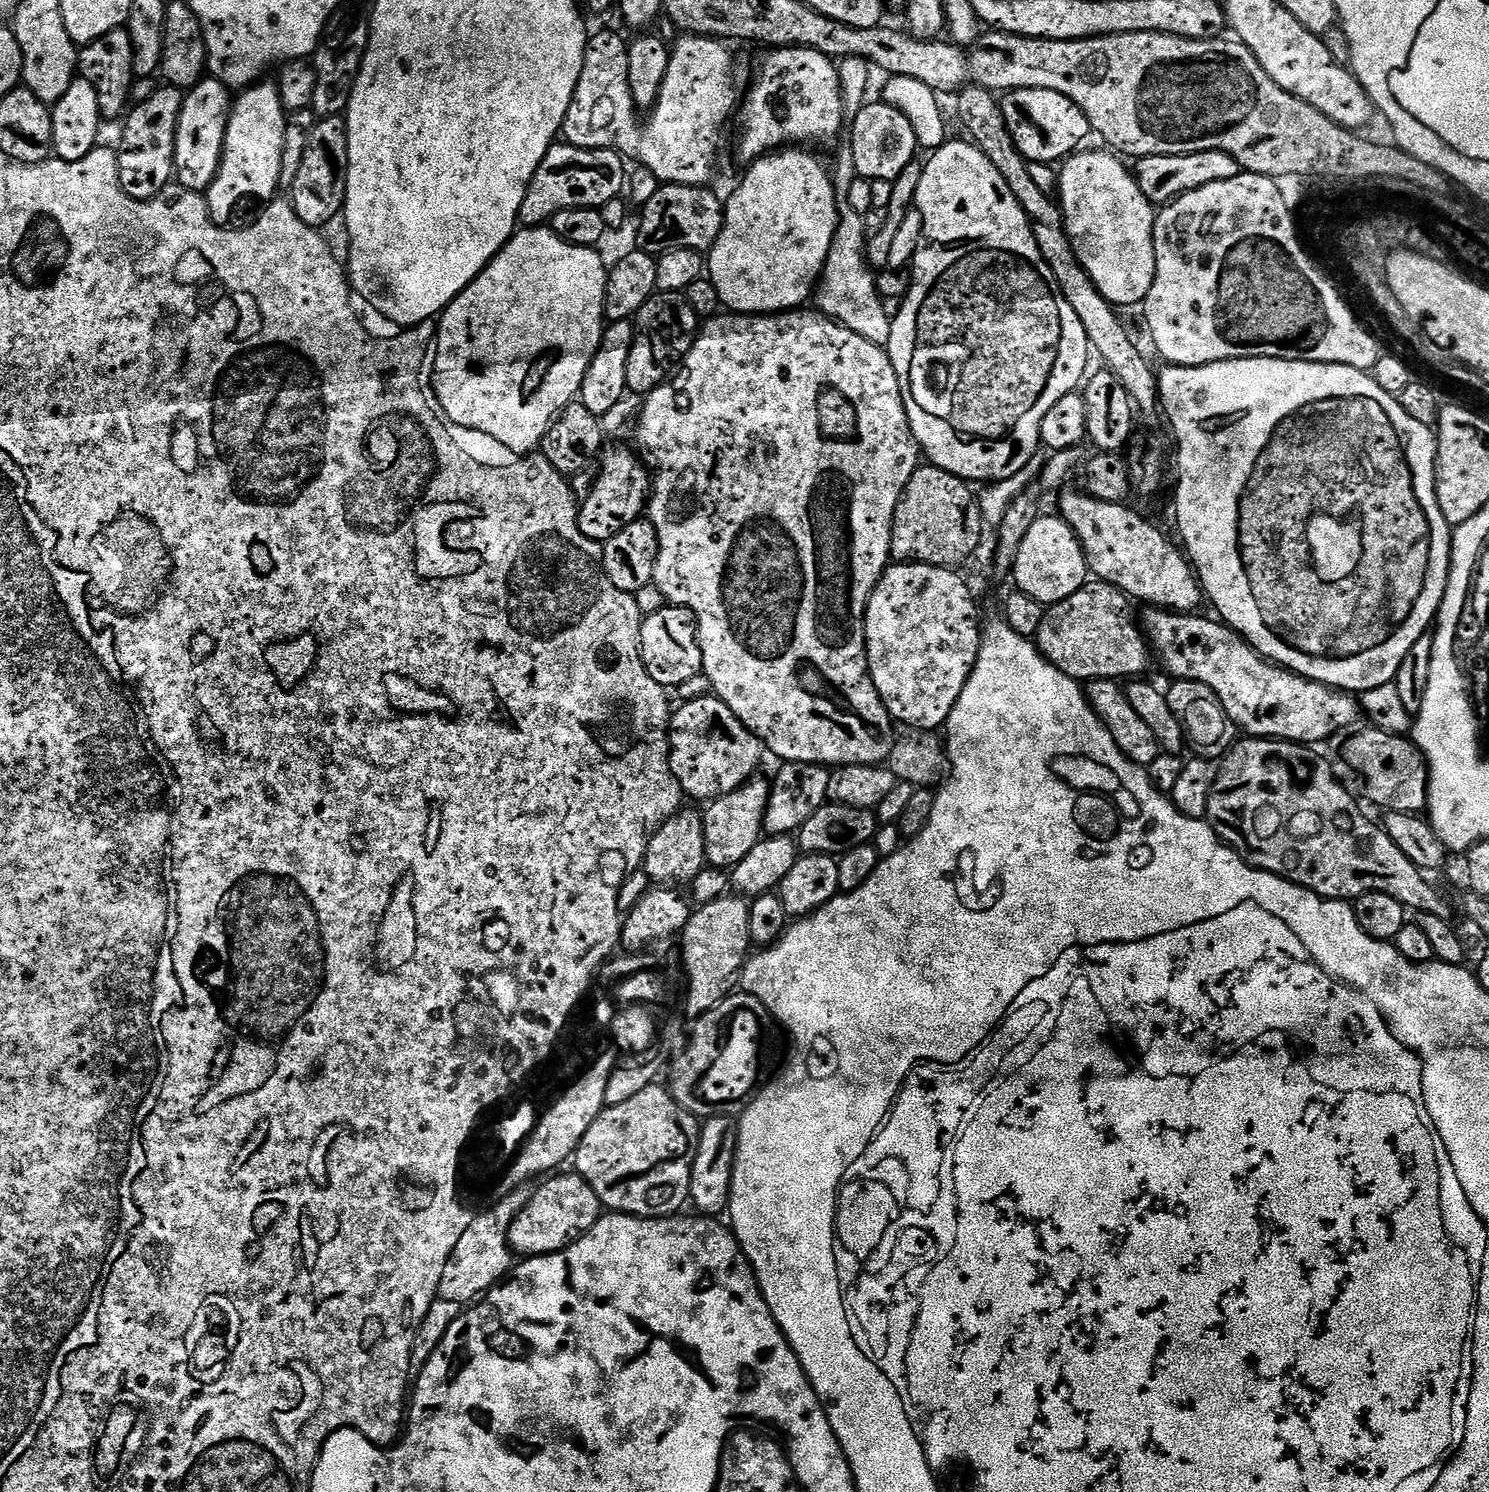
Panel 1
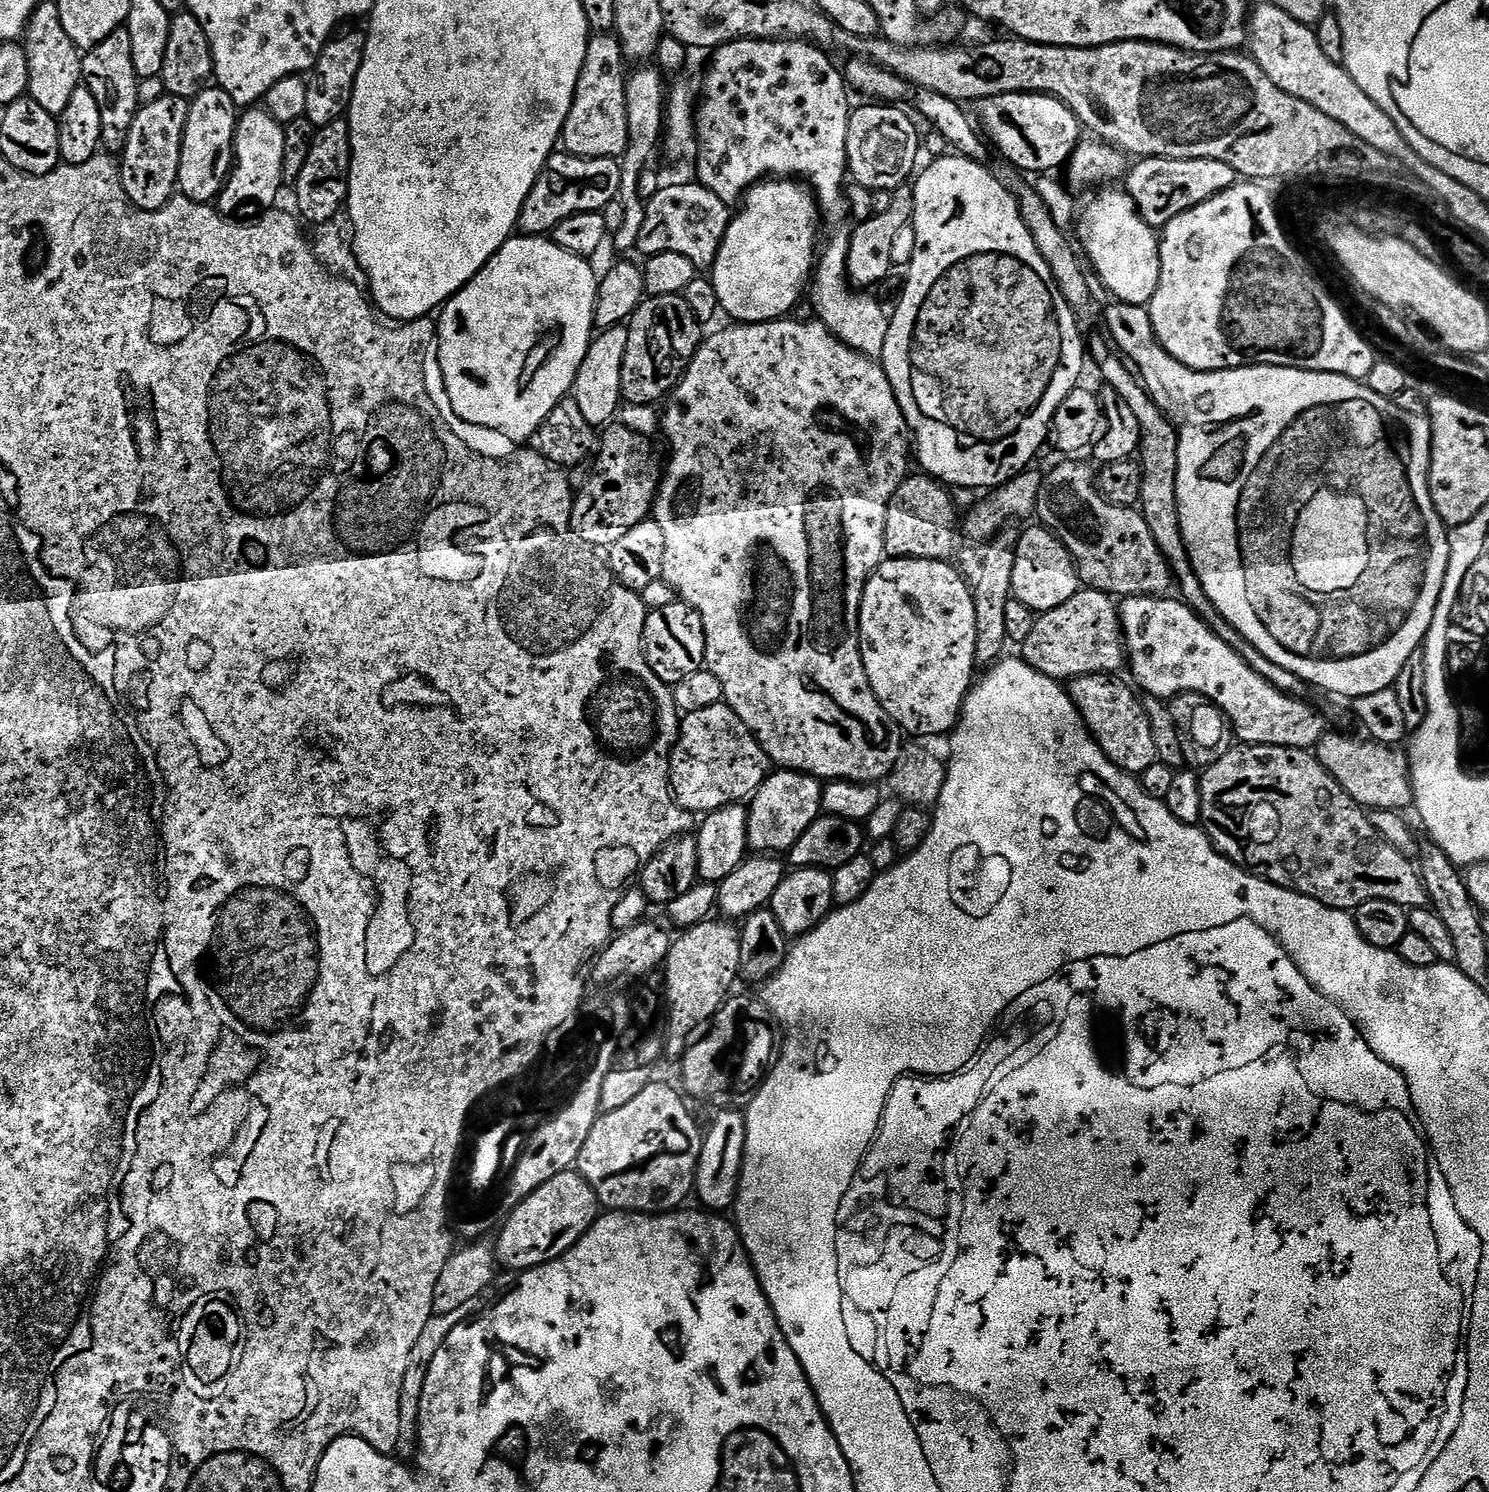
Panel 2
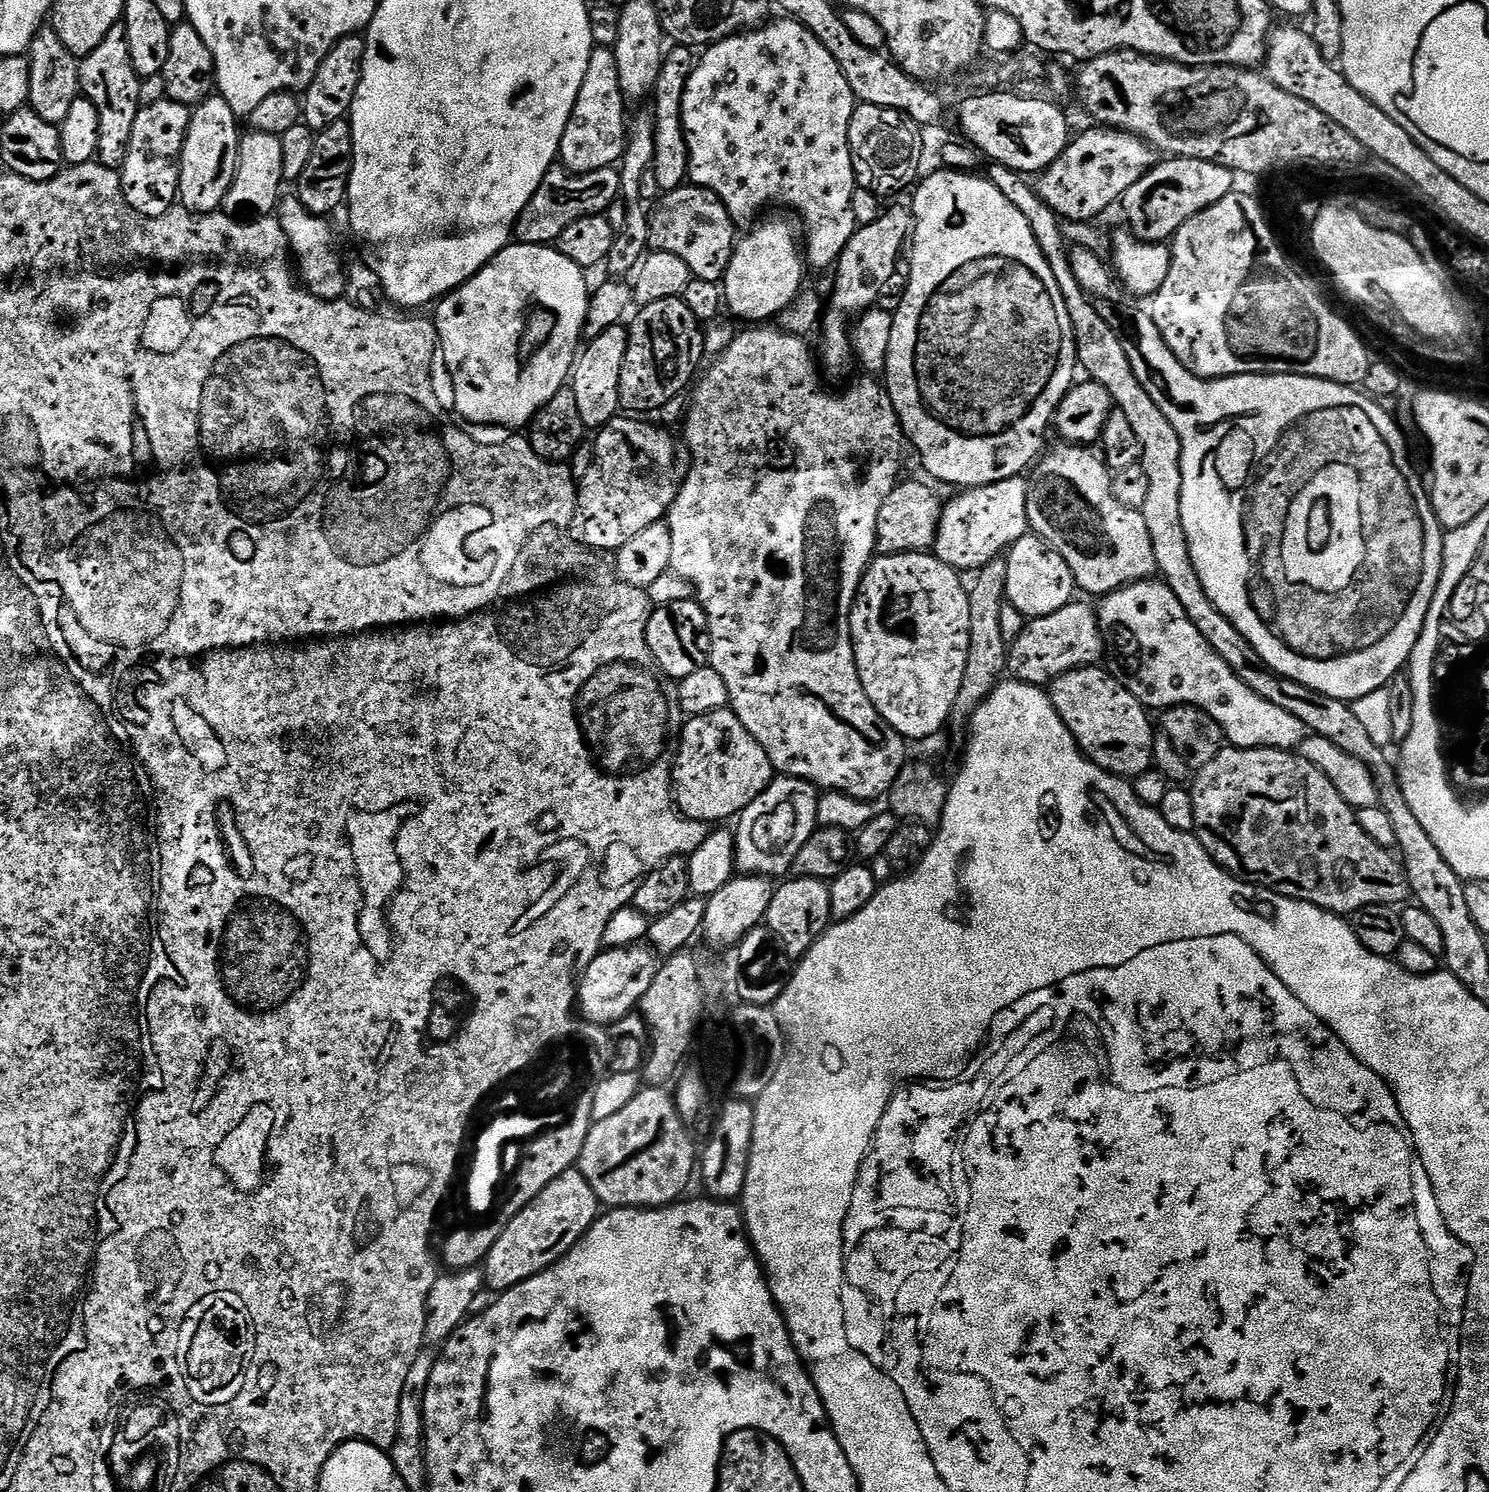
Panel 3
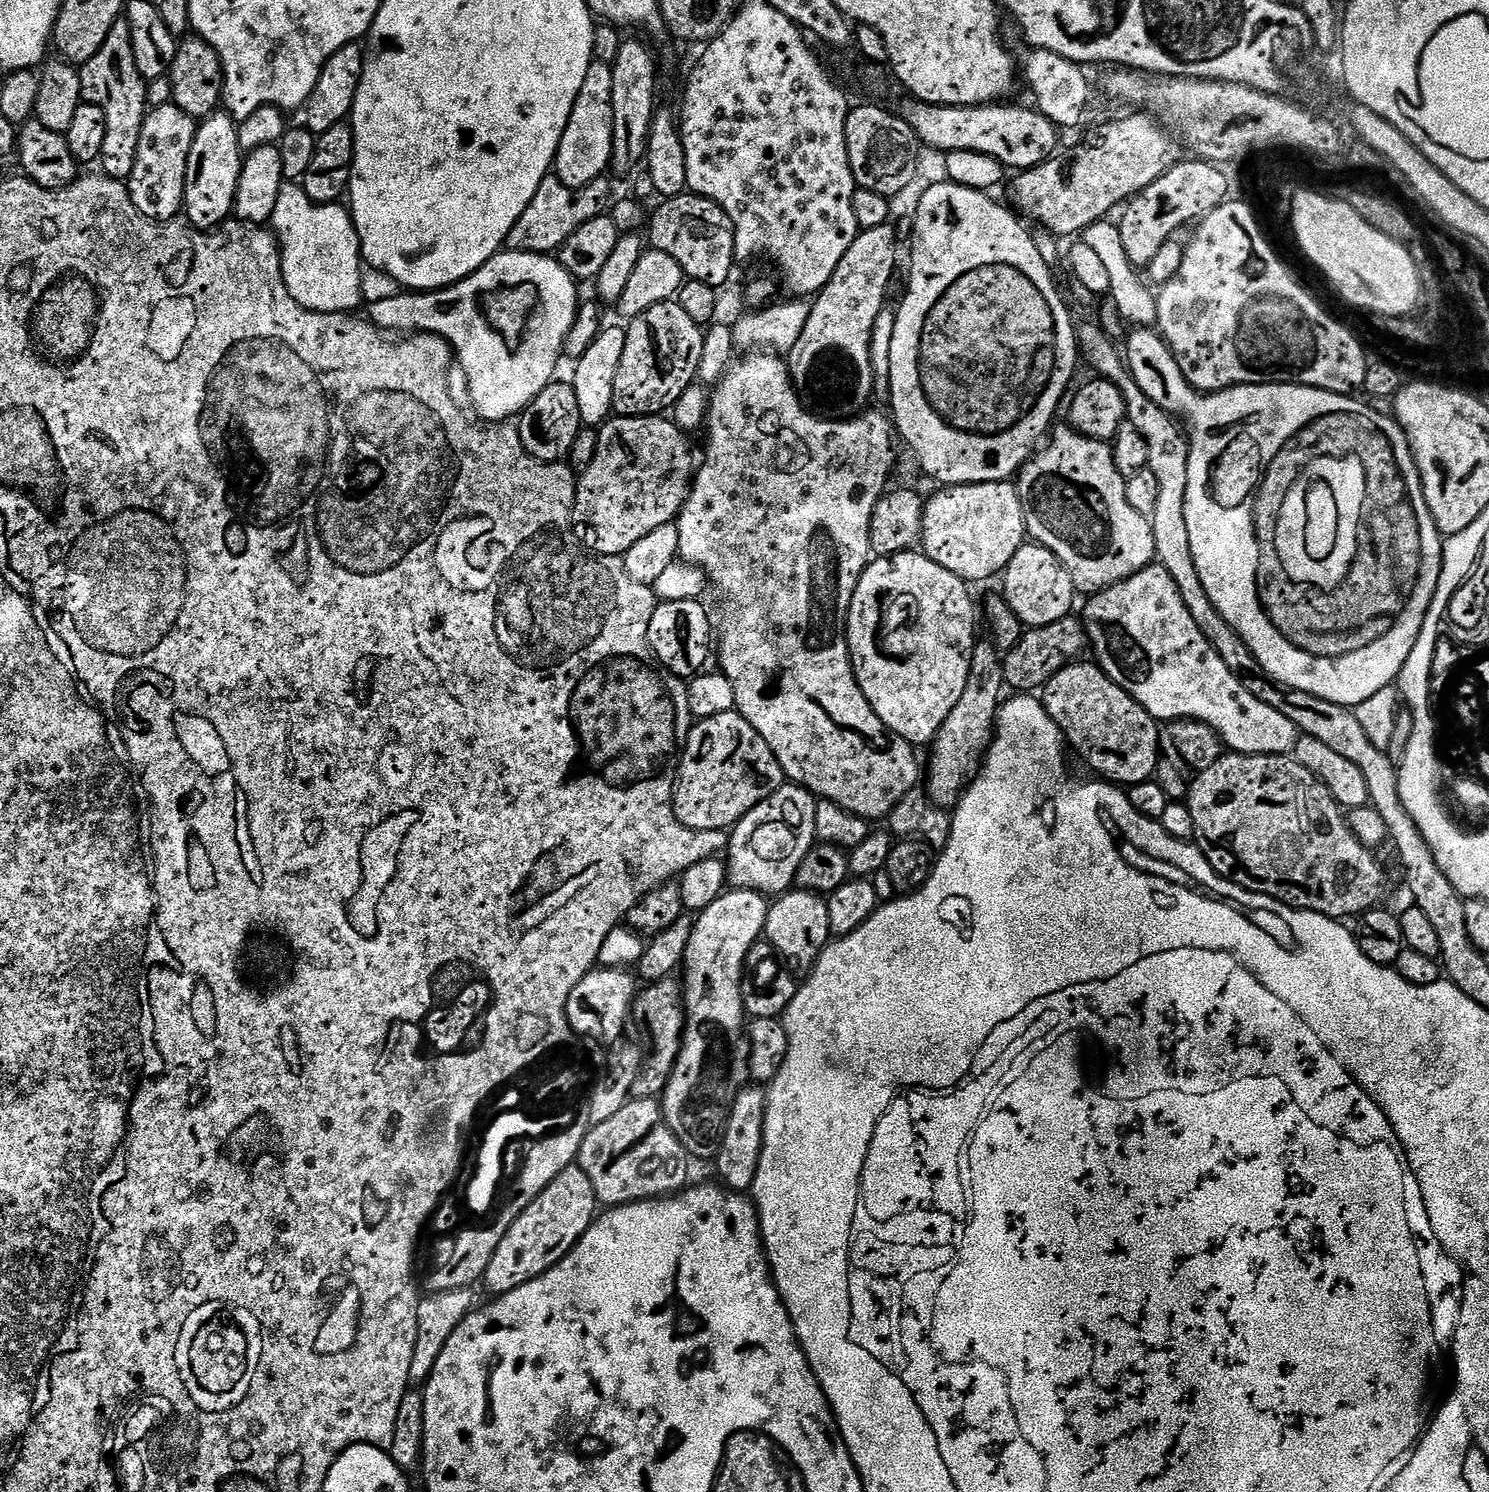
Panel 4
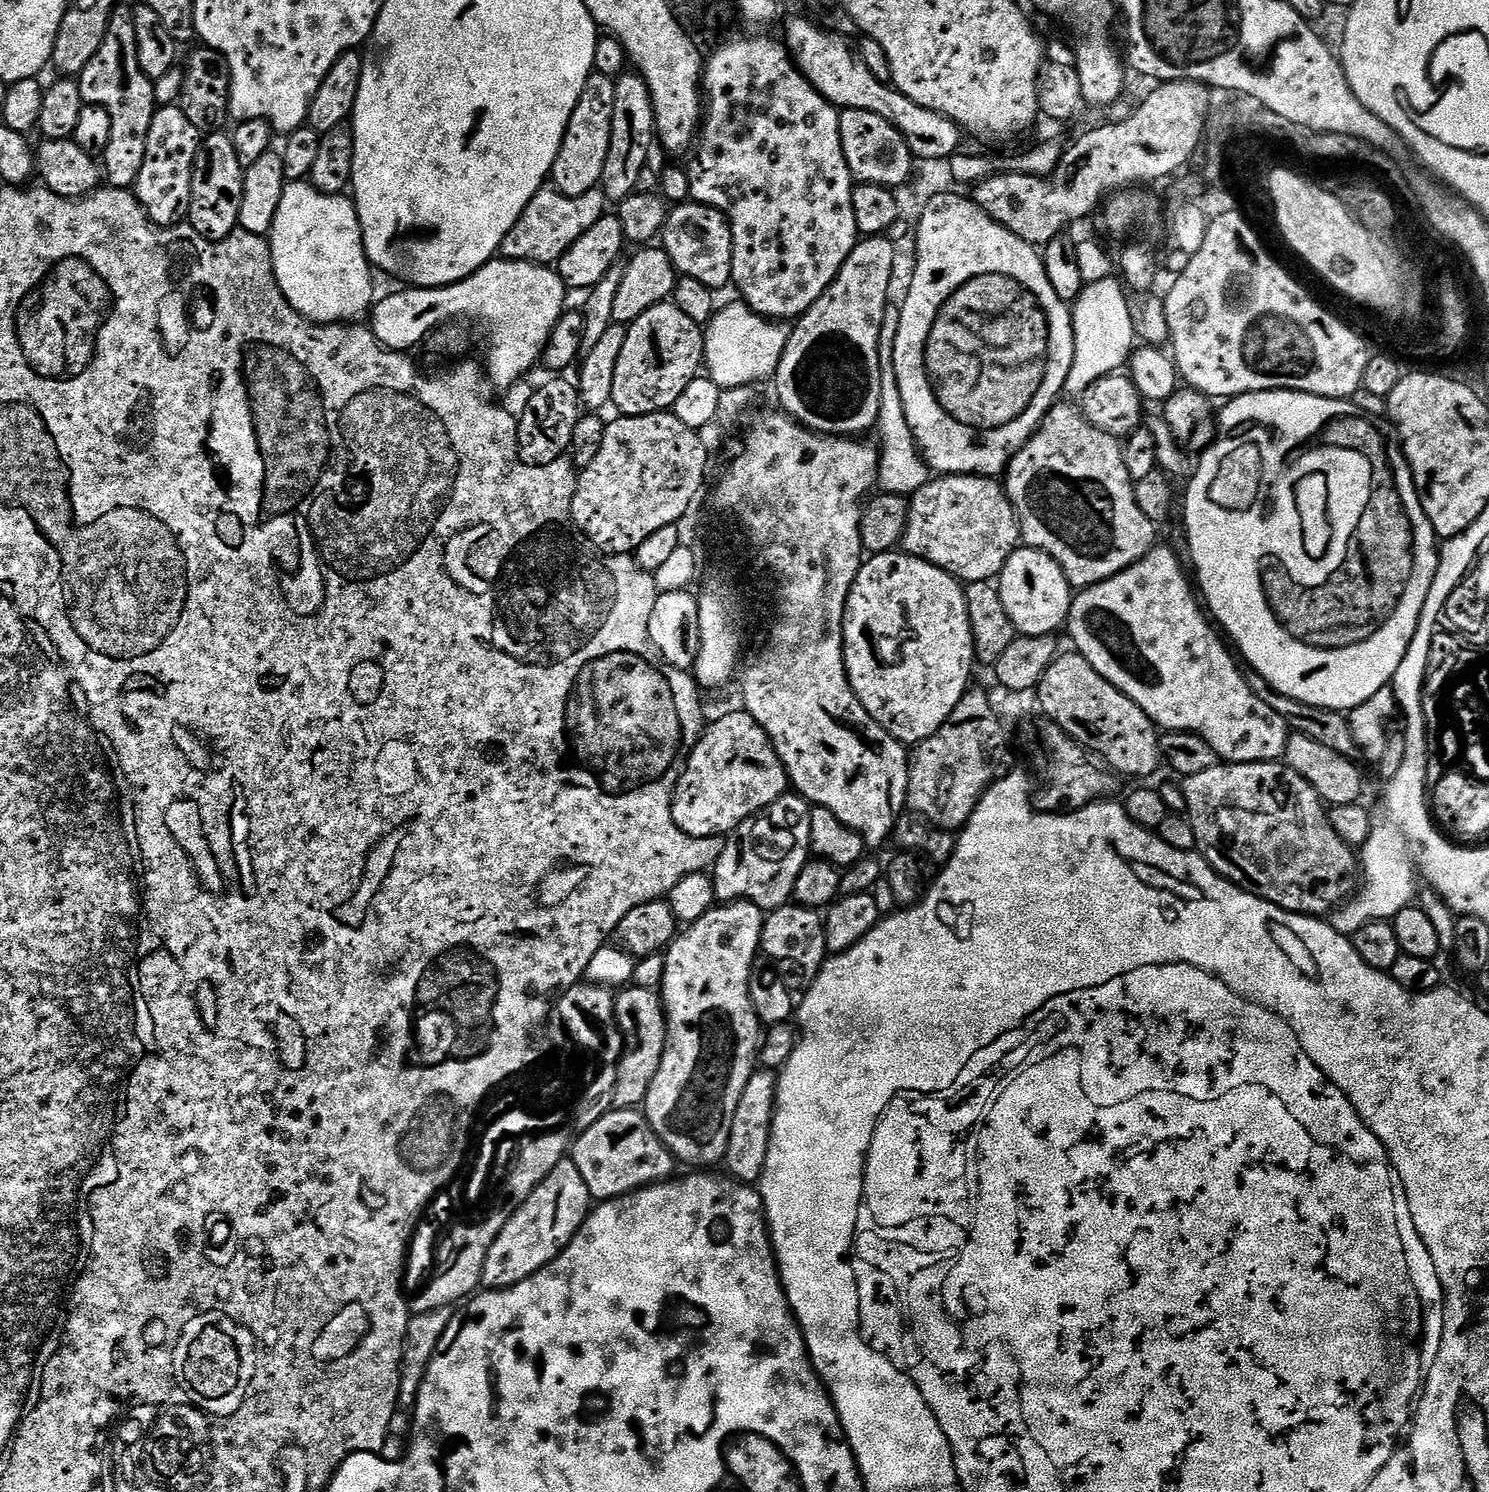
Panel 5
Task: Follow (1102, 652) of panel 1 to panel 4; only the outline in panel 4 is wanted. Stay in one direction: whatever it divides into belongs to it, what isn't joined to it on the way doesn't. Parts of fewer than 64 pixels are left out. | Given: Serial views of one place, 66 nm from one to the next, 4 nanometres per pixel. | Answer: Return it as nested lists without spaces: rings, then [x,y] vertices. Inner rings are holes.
[[[1069,614],[1048,628],[1028,628],[1018,646],[1006,653],[1003,657],[1004,682],[1009,689],[1013,688],[1013,693],[1032,694],[1043,689],[1052,676],[1080,656],[1079,652],[1086,648],[1086,633],[1083,623],[1074,617]]]

